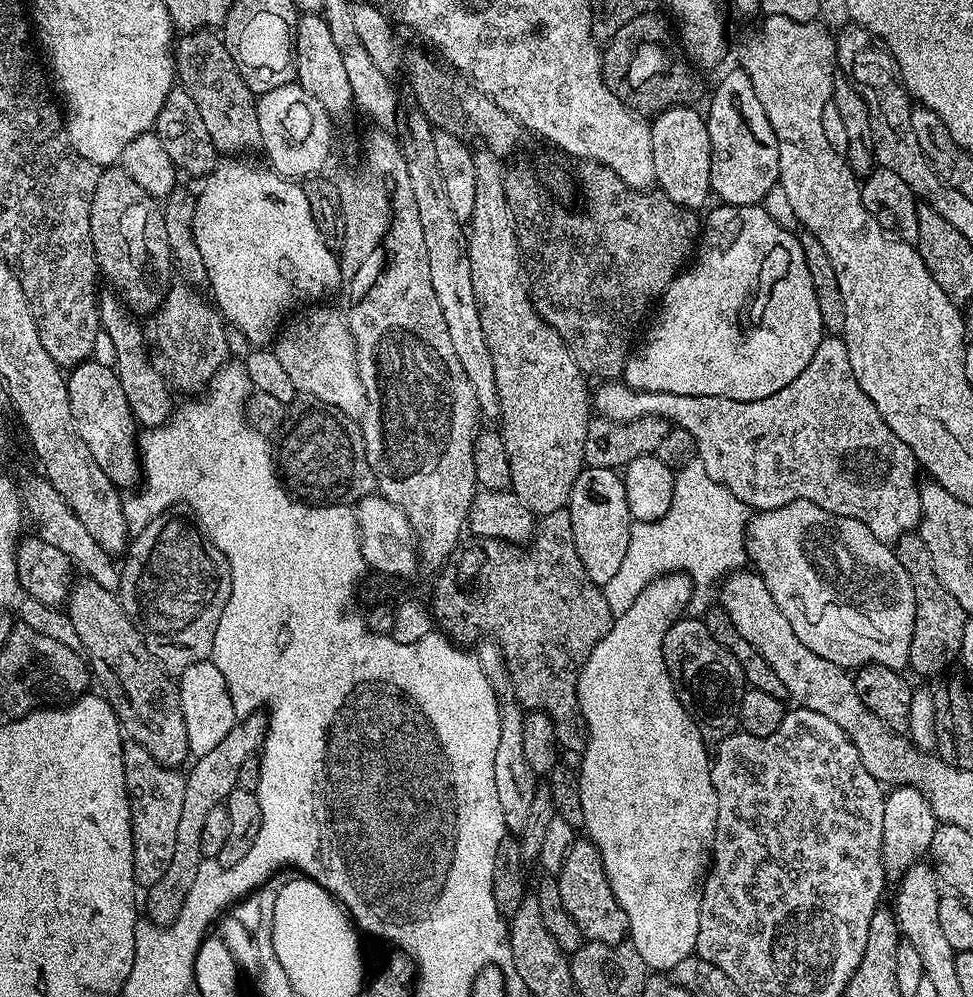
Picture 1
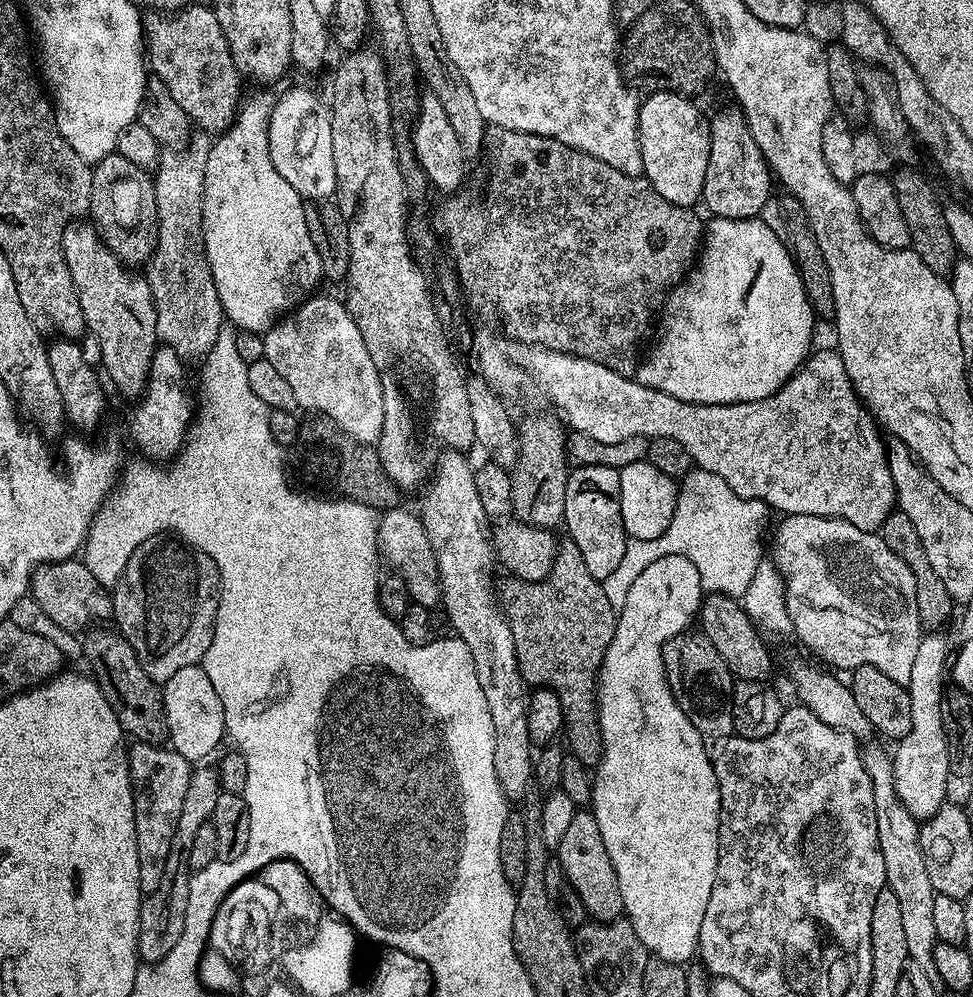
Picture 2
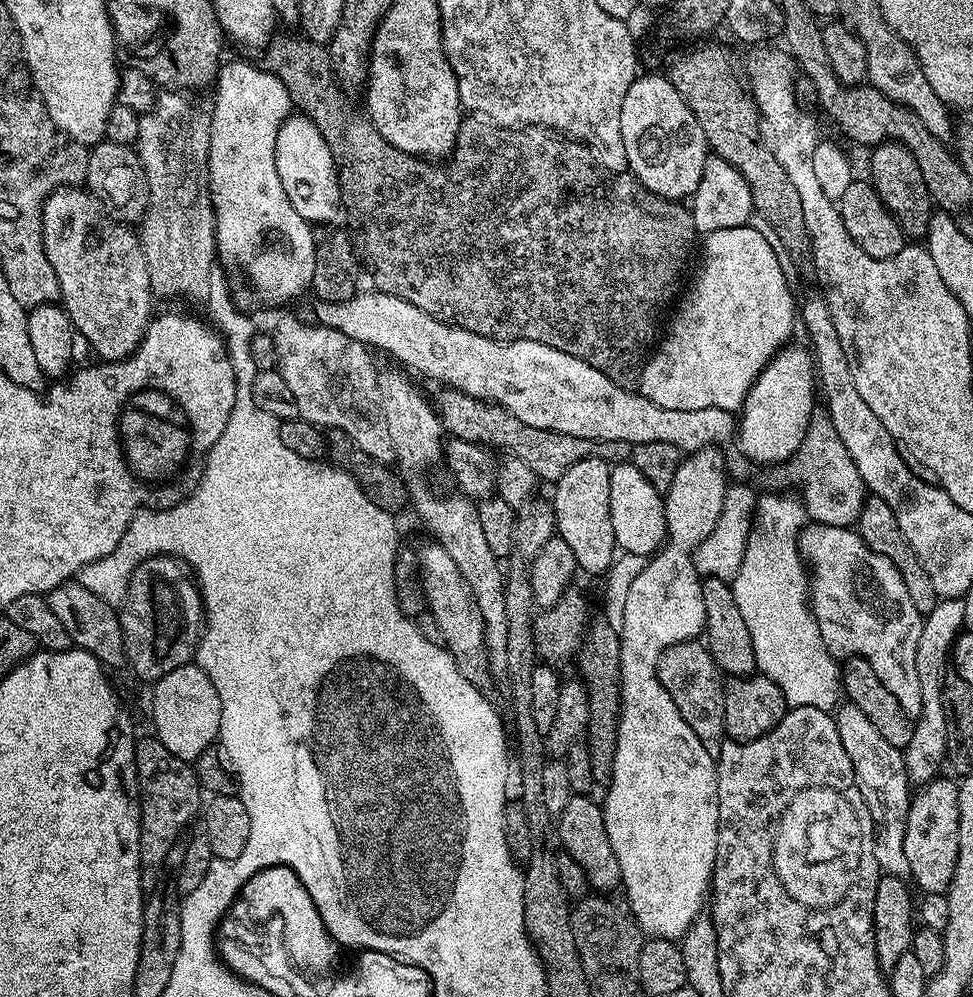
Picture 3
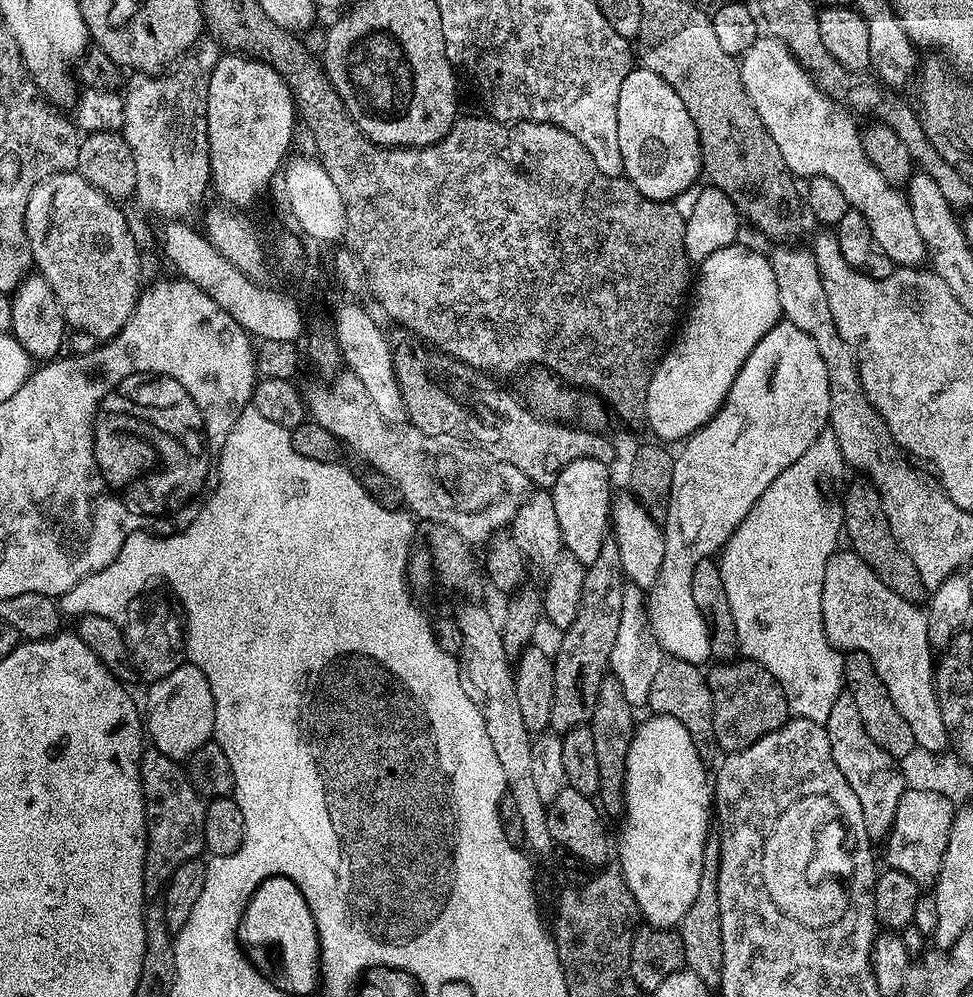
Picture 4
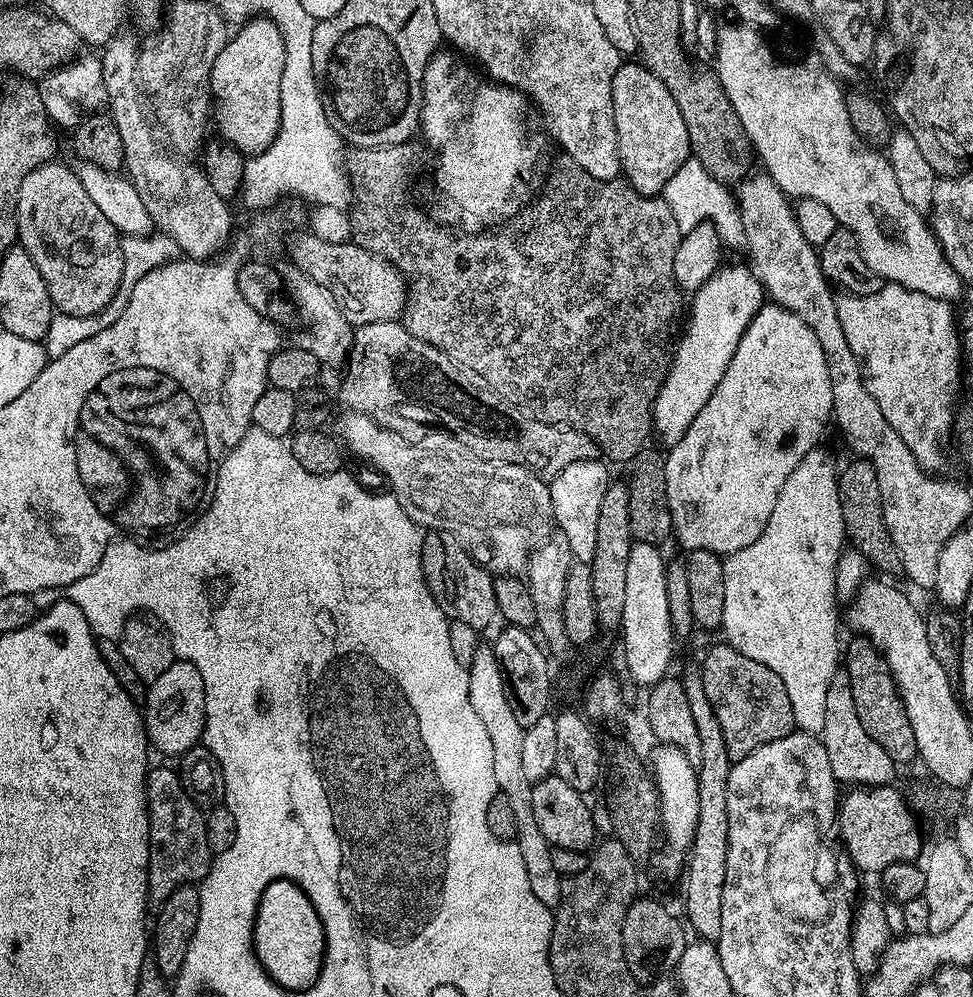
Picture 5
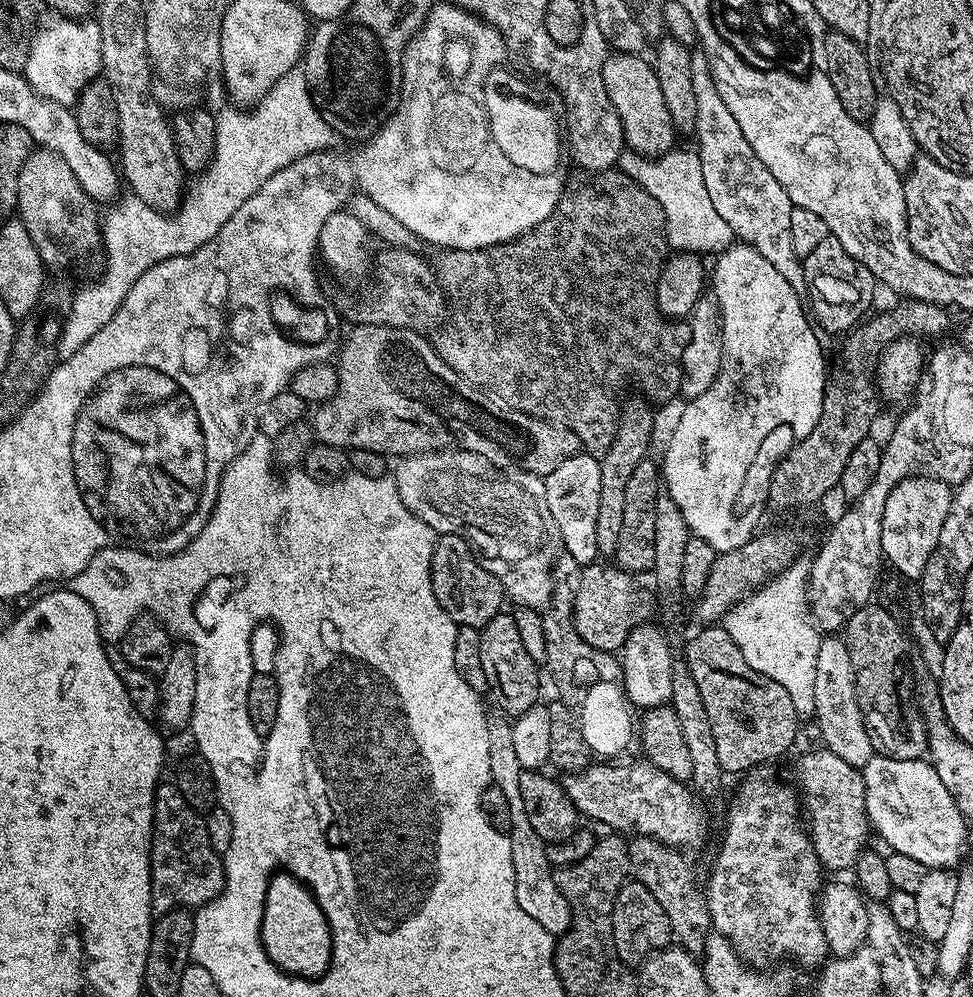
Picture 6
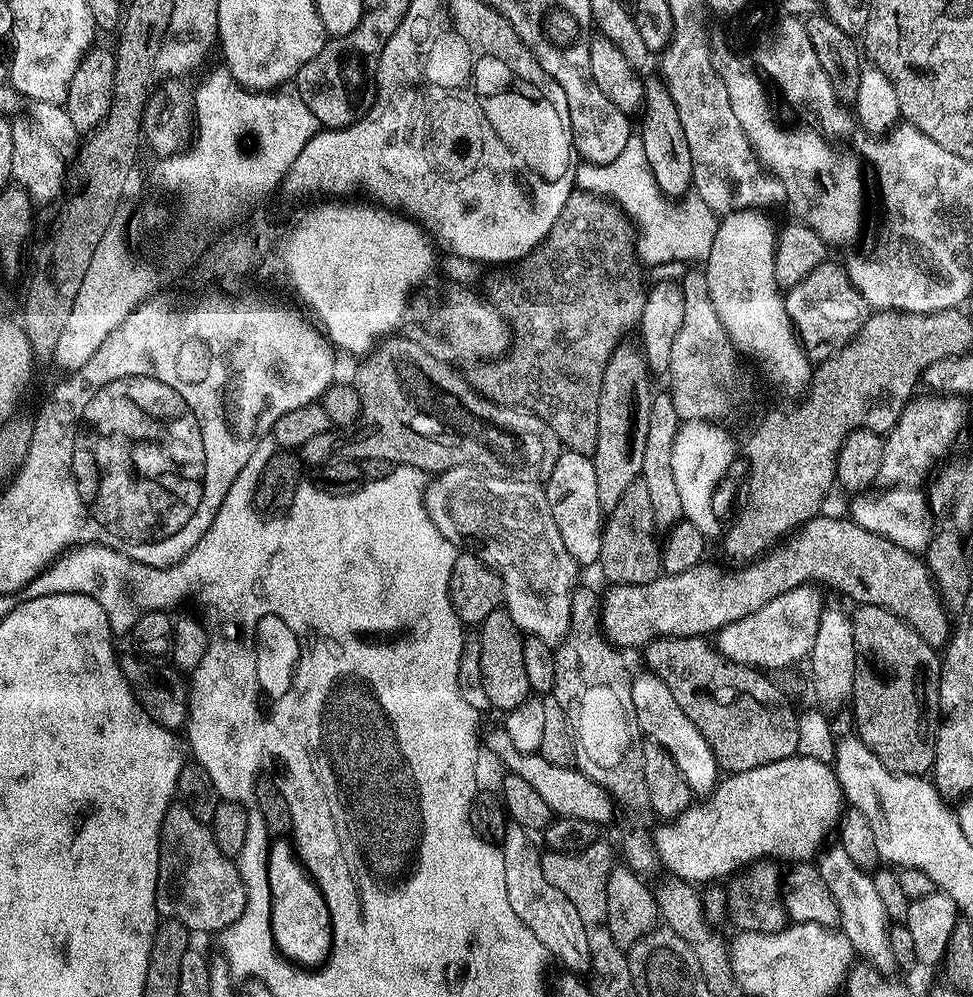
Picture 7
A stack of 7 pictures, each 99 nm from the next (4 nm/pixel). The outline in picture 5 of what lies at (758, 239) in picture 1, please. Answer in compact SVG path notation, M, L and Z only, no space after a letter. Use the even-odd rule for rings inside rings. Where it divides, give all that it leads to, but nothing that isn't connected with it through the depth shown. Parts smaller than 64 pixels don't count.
M732 264L729 268L727 266L717 268L698 291L691 293L690 300L692 300L692 313L689 316L687 313L686 327L672 353L672 365L668 368L666 378L658 390L656 401L652 403L652 431L655 439L660 439L665 446L682 442L686 430L690 430L690 422L698 418L698 410L706 406L710 394L714 394L718 382L722 382L722 374L726 374L726 366L730 364L734 350L738 350L738 342L746 326L750 326L754 314L765 303L766 293L759 276L751 267L743 268L740 264Z

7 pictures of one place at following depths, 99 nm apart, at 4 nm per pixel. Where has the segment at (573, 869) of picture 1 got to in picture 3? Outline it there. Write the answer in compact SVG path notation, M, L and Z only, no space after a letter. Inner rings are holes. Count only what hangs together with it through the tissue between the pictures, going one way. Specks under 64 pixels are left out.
M573 794L570 802L566 802L563 812L559 813L554 832L558 844L568 851L568 856L584 871L588 879L589 889L600 894L612 894L621 887L620 867L614 855L614 846L610 846L610 838L606 838L606 822L604 810L599 803L592 801L588 794Z

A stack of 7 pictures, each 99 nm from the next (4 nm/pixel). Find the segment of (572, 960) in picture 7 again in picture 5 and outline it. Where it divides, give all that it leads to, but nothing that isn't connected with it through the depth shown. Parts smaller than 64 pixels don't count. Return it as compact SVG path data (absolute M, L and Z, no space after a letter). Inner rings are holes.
M481 646L474 654L474 662L467 665L468 697L470 706L474 706L474 714L478 714L482 726L486 726L486 734L490 737L490 747L494 754L494 782L497 789L506 798L510 798L510 807L514 809L516 823L515 844L522 850L522 862L526 862L526 874L530 877L530 890L534 890L534 898L548 908L555 909L560 901L560 882L562 872L556 869L554 849L542 834L538 822L534 822L534 802L532 801L533 781L526 778L522 767L522 738L524 728L518 726L514 719L514 710L510 710L510 698L504 682L504 671L496 660L492 647Z

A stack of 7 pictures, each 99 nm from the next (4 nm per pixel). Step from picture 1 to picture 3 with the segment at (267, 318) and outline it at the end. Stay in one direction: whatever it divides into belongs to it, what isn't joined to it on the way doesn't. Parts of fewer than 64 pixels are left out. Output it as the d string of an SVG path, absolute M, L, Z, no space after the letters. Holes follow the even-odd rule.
M227 61L221 63L216 73L216 101L210 104L208 189L212 191L212 209L216 215L219 259L241 264L256 276L264 272L260 292L280 304L311 289L317 237L312 236L313 225L290 206L274 162L278 130L293 111L292 99L277 76L256 64Z

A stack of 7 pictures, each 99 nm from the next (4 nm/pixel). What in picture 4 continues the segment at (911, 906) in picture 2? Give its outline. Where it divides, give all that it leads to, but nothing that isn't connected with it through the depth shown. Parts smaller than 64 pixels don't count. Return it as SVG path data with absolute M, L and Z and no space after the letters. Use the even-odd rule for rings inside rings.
M847 690L840 692L835 699L826 727L834 762L838 762L838 770L842 770L846 782L850 782L850 790L858 794L858 803L862 805L868 836L874 842L883 841L892 829L894 814L905 790L897 757L882 750L882 746L878 746L878 742L874 742L874 738L866 734L866 726L862 726L858 706Z

